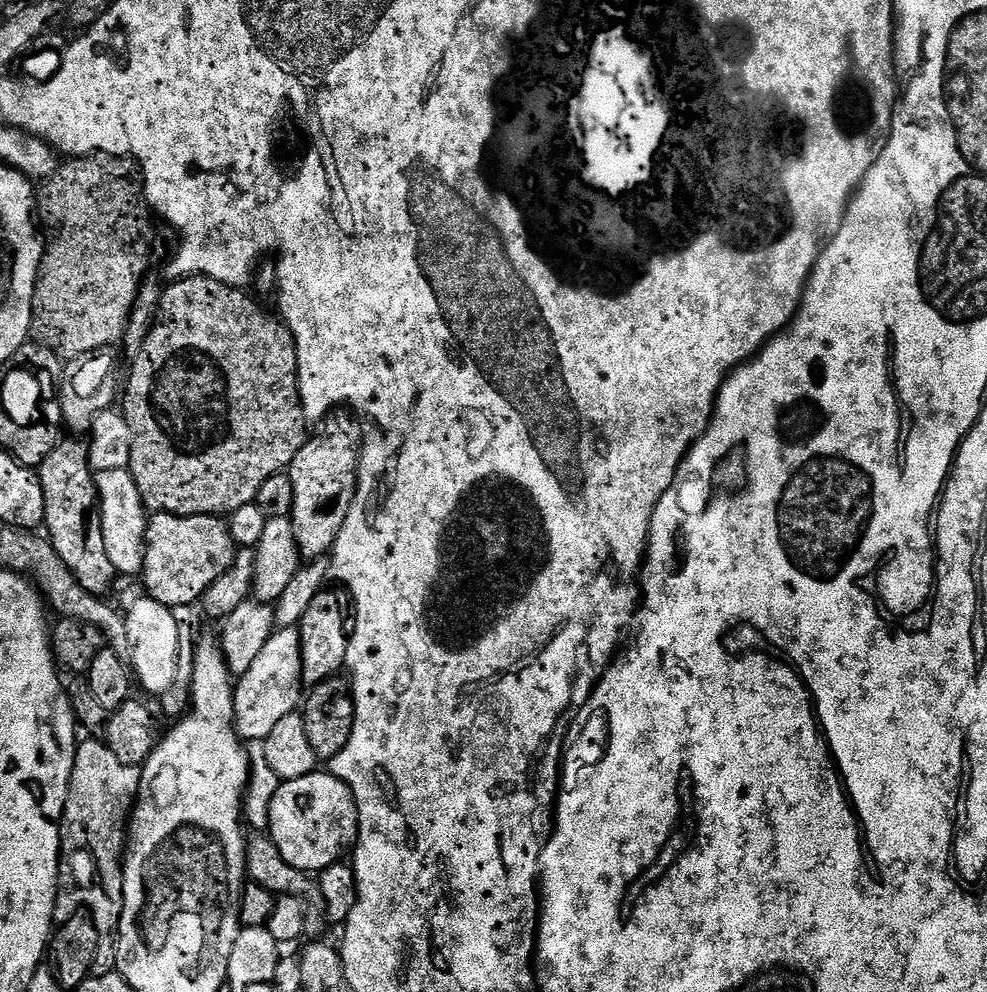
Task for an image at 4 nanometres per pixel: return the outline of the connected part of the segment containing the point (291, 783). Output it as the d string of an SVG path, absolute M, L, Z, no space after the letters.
M317 770L281 783L268 808L266 828L290 866L319 874L331 864L343 861L344 851L355 845L360 836L360 814L347 781L340 780L331 771Z

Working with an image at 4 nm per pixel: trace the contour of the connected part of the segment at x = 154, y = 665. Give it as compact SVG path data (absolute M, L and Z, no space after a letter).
M151 598L143 599L126 612L130 667L139 687L141 684L148 692L162 694L174 684L174 674L178 674L178 622L166 605Z

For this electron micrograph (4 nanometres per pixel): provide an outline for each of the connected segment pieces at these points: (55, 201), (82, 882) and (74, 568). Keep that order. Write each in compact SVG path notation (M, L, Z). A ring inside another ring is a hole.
M93 154L69 159L61 163L53 176L39 185L36 197L36 215L39 227L46 237L44 245L44 262L40 265L40 276L36 280L36 289L32 299L32 330L35 337L44 347L55 352L60 358L75 358L85 356L99 348L110 348L119 345L124 331L128 328L128 319L132 316L132 307L136 304L136 295L140 292L140 279L148 268L148 255L152 252L152 224L148 221L150 209L144 199L144 184L139 165L135 160L126 156L105 156Z
M84 739L76 745L74 770L60 819L60 883L56 889L56 920L65 922L80 909L91 913L100 935L91 975L101 976L116 971L116 938L124 909L126 833L140 794L141 769L120 762L103 739Z
M61 439L57 448L40 464L38 475L44 499L43 527L46 529L48 539L52 541L54 550L58 550L62 562L66 562L74 578L78 578L82 590L103 597L104 591L111 586L112 579L117 579L118 573L110 562L110 554L106 554L106 538L102 534L102 518L100 517L100 495L96 489L95 475L88 463L87 443L83 439L81 441Z

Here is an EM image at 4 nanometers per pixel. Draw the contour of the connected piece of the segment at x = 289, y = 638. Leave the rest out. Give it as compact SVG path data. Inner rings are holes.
M295 627L273 631L266 646L262 646L262 654L258 654L250 670L246 670L239 677L235 689L237 732L245 741L263 742L267 740L270 730L274 730L274 726L278 726L282 718L297 711L306 696L299 631Z

